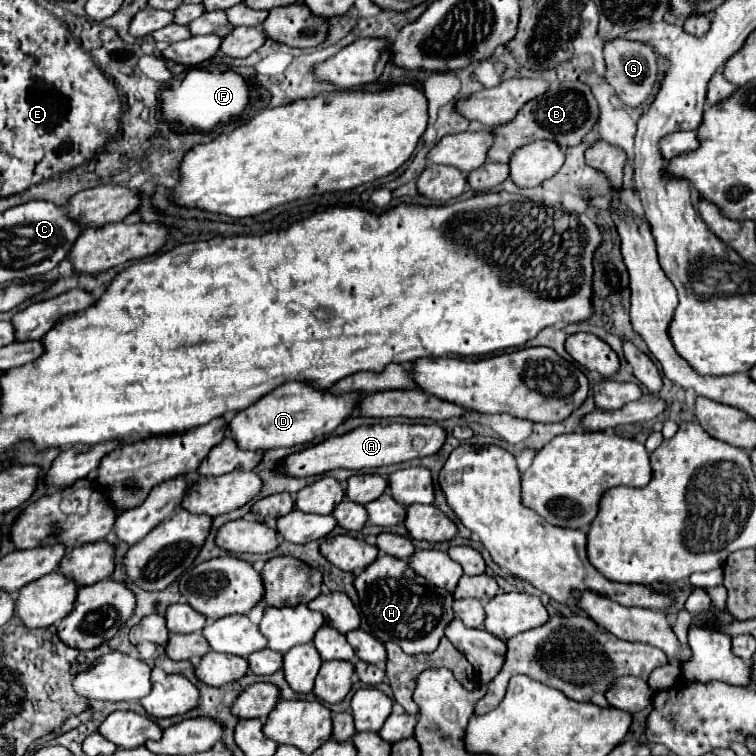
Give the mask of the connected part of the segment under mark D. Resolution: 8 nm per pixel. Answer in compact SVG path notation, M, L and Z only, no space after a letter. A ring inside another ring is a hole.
M285 381L273 391L265 393L247 409L239 411L227 431L239 449L247 451L267 451L275 447L295 447L305 445L317 437L331 435L337 425L341 425L349 415L353 415L357 397L325 397L325 391L309 389L299 381Z

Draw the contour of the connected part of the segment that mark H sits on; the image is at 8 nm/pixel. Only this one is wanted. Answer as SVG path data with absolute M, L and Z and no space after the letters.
M389 555L377 557L355 577L353 585L359 595L361 613L367 619L371 633L383 643L397 643L409 655L433 653L443 637L445 625L449 625L449 621L455 617L451 609L453 595L445 589L429 585L429 581L423 577L417 577L417 573L413 573L403 559Z

